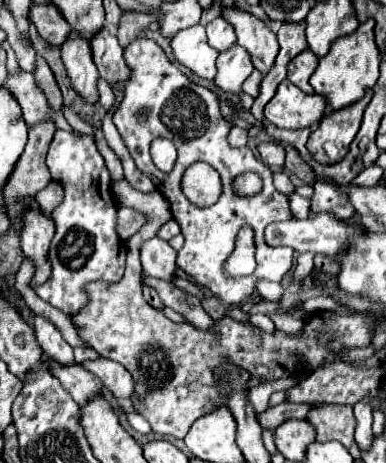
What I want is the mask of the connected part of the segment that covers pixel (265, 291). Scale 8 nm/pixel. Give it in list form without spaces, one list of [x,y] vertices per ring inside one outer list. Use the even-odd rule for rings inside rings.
[[[261,281],[257,283],[257,295],[261,295],[263,299],[269,299],[269,301],[275,301],[279,303],[281,301],[281,295],[283,295],[283,287],[281,283],[271,283],[271,281]]]

